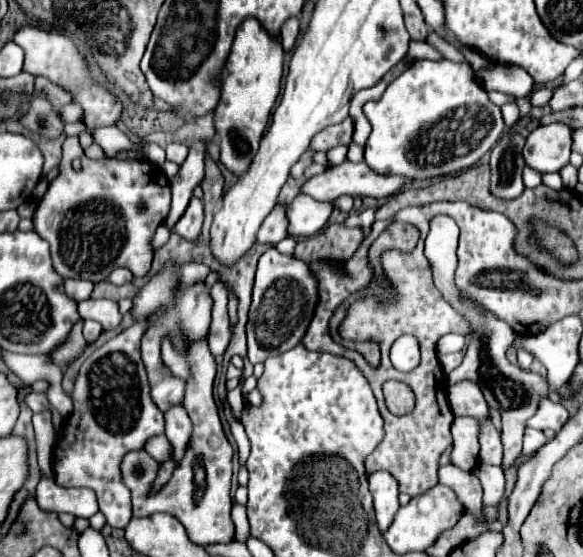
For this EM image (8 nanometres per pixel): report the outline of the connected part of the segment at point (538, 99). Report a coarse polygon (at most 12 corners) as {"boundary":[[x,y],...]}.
{"boundary":[[538,86],[530,94],[532,106],[546,106],[552,98],[548,86]]}

